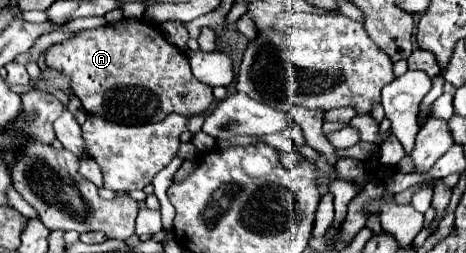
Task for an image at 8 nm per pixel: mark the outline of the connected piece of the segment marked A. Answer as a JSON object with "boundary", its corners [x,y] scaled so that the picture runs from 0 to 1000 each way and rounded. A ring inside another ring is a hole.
{"boundary":[[[262,75],[253,91],[215,107],[215,115],[172,123],[163,146],[103,186],[99,249],[142,289],[155,312],[155,360],[167,375],[167,391],[176,399],[176,423],[185,423],[189,447],[215,455],[240,486],[262,486],[262,494],[335,486],[365,447],[412,462],[446,439],[446,423],[459,399],[455,344],[442,328],[429,328],[412,296],[403,225],[391,217],[391,202],[382,202],[369,170],[356,162],[356,138],[343,99],[318,91],[318,83]]]}

